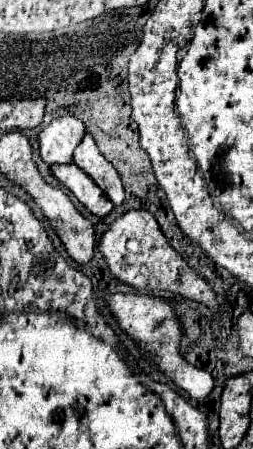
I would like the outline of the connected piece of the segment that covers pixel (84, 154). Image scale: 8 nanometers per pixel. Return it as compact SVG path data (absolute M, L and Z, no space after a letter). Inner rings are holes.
M85 133L83 141L77 145L77 149L73 153L73 163L79 169L83 169L101 187L101 191L109 197L109 201L115 207L123 203L125 191L123 191L121 179L119 179L115 167L101 155L101 151L97 149L97 145L89 133Z

